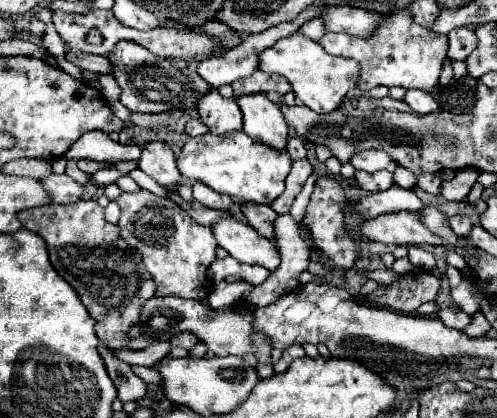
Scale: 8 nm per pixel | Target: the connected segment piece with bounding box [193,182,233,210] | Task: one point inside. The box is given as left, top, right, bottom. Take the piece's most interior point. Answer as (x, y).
(214, 200)

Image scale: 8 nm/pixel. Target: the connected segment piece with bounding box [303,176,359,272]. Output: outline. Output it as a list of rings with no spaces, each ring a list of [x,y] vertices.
[[[319,178],[317,184],[315,184],[315,190],[311,194],[311,202],[307,206],[307,212],[305,212],[305,218],[303,218],[303,224],[307,224],[311,228],[311,234],[315,238],[315,246],[317,250],[321,250],[325,256],[327,256],[327,268],[329,270],[349,270],[355,266],[355,260],[357,260],[357,246],[353,242],[353,238],[345,232],[343,228],[343,210],[345,210],[345,204],[349,200],[345,198],[343,190],[341,190],[341,184],[335,180],[335,178]]]

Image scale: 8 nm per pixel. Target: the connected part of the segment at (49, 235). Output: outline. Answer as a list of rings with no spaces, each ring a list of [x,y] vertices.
[[[95,200],[29,208],[19,212],[19,222],[47,242],[53,268],[75,288],[89,314],[97,320],[99,340],[111,350],[129,348],[129,330],[139,324],[139,312],[155,294],[155,284],[141,256],[121,238],[119,226],[105,222],[103,208]]]

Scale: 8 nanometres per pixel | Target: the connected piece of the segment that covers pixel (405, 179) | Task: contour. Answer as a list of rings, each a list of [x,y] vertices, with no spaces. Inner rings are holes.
[[[397,166],[397,170],[395,170],[395,184],[397,184],[399,188],[411,190],[411,188],[415,186],[415,174],[413,174],[411,170],[403,168],[403,166]]]

